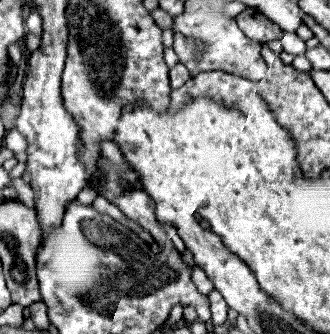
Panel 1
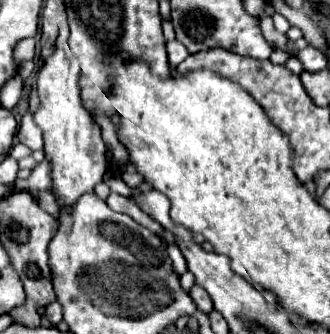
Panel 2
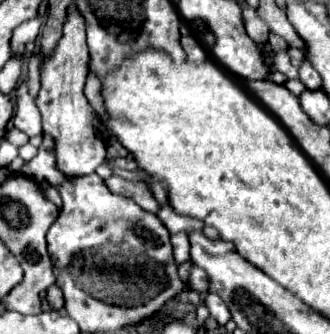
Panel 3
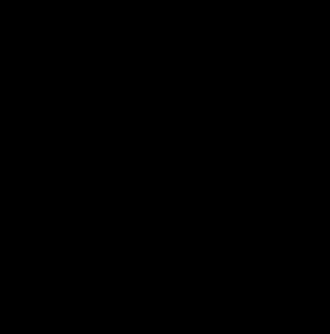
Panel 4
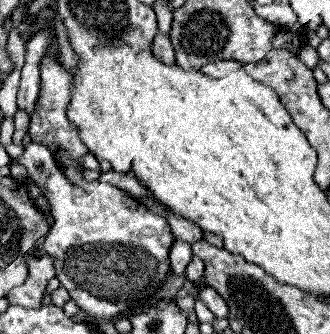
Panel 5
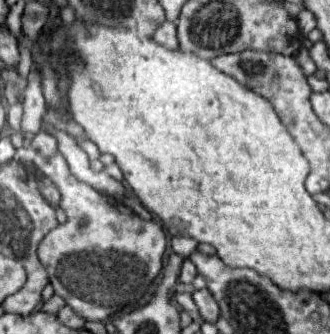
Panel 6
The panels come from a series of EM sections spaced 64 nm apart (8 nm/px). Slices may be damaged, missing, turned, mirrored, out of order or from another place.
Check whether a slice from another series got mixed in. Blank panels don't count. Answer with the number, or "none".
none

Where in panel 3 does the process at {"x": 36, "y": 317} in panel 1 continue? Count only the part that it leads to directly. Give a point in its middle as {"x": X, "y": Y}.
{"x": 55, "y": 299}

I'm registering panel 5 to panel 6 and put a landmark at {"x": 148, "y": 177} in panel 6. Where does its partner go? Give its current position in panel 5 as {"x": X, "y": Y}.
{"x": 156, "y": 170}

